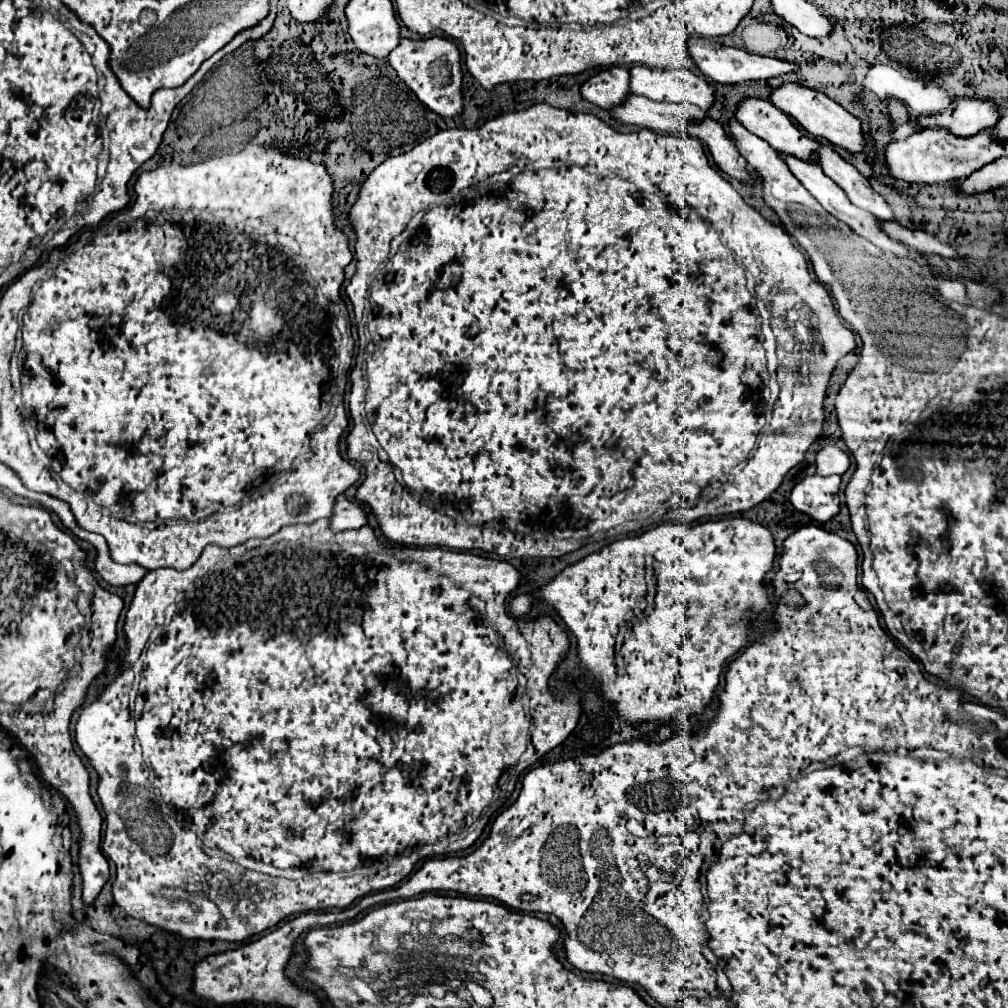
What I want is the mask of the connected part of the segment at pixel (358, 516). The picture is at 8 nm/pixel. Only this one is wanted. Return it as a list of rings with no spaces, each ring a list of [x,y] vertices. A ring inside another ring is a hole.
[[[344,495],[336,497],[336,505],[332,511],[332,517],[328,517],[332,531],[344,531],[344,529],[358,529],[366,525],[366,513],[356,501],[346,499]]]

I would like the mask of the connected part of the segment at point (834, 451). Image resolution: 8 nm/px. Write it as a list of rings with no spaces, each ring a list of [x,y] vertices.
[[[824,445],[818,453],[816,453],[816,469],[818,475],[842,475],[846,469],[850,467],[850,457],[838,449],[836,445]]]

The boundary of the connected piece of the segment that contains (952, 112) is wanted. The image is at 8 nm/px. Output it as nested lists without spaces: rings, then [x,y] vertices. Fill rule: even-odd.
[[[954,99],[944,111],[934,115],[920,115],[916,123],[922,129],[948,129],[960,137],[972,137],[982,129],[992,127],[1000,117],[998,107],[992,101],[978,99]]]

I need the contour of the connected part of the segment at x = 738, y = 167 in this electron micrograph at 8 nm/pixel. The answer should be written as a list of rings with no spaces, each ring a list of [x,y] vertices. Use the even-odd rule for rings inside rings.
[[[704,117],[704,121],[696,121],[696,125],[688,125],[688,129],[684,129],[684,133],[688,137],[702,139],[710,147],[710,153],[722,171],[726,171],[734,179],[740,179],[748,187],[752,185],[756,175],[748,175],[746,161],[740,157],[740,153],[736,153],[734,143],[730,141],[730,137],[724,133],[724,129],[714,119]]]

